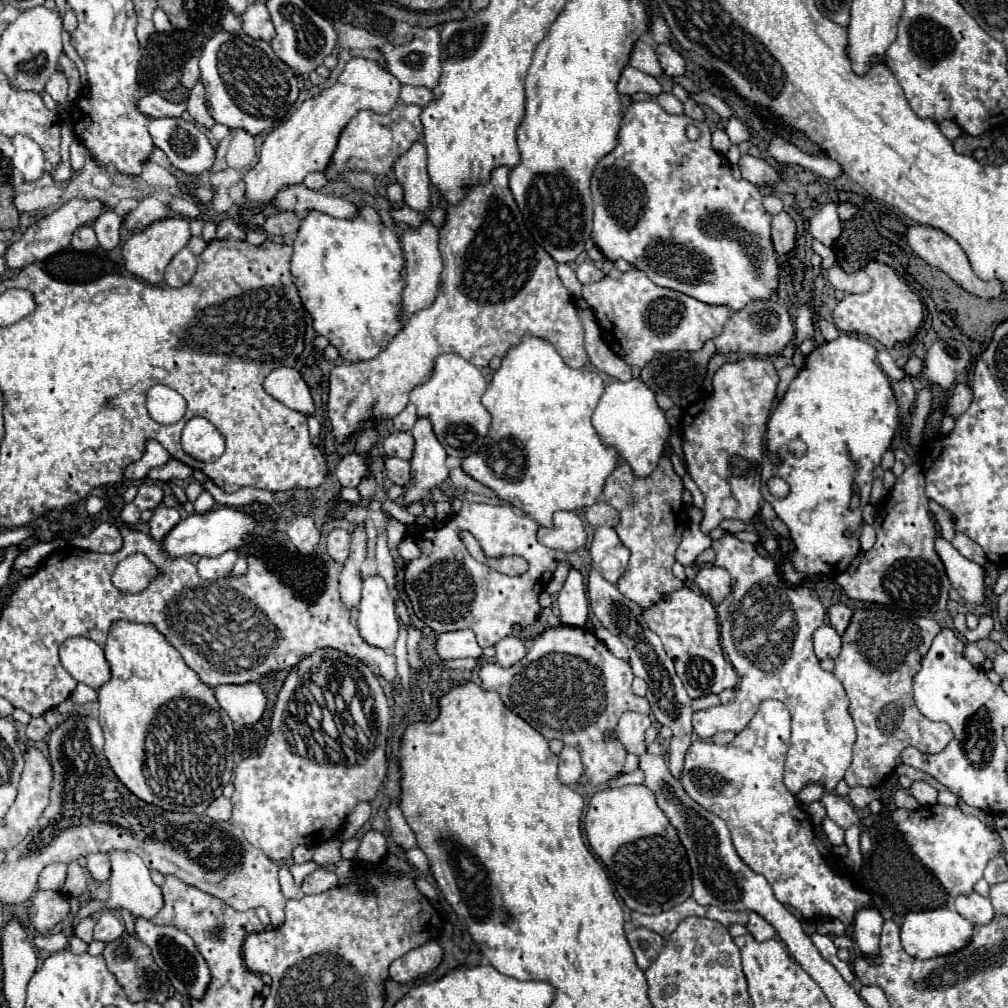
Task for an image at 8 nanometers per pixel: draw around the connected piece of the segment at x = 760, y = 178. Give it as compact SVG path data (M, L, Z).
M743 154L739 160L739 168L745 180L749 180L751 184L771 184L775 180L781 180L779 174L775 172L773 166L769 166L763 158L755 158L751 154Z

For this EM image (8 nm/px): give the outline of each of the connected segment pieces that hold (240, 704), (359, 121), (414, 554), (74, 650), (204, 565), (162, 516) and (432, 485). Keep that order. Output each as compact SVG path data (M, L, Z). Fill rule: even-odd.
M257 682L219 684L213 688L219 706L235 724L255 724L265 712L265 694Z
M397 104L391 112L387 112L383 116L375 114L371 110L357 112L339 134L337 148L331 156L329 166L325 168L327 180L333 182L349 170L387 176L393 166L393 160L397 160L397 156L405 154L409 150L409 146L421 138L423 124L419 120L419 114L421 114L421 108L409 106L409 104Z
M405 540L405 544L401 544L399 552L401 552L401 556L403 556L403 560L405 560L405 562L415 560L415 558L419 558L419 556L421 556L421 550L419 550L417 542L413 542L413 540L411 540L411 542L407 542L407 540Z
M67 638L59 646L59 658L63 668L77 682L91 686L93 690L101 688L101 684L109 680L109 664L105 660L103 648L89 638Z
M221 554L215 558L201 558L197 564L199 576L205 580L217 580L217 578L225 578L231 574L233 564L237 560L237 554Z
M163 502L153 510L153 518L149 520L151 526L151 536L155 540L163 540L165 532L169 532L169 528L173 528L173 524L177 524L177 520L181 520L179 510L165 506Z
M417 420L411 430L415 438L415 450L411 458L411 482L405 484L403 504L409 506L413 502L421 502L429 496L431 490L439 488L447 476L449 468L445 466L445 448L441 448L439 440L433 436L433 428L429 420Z

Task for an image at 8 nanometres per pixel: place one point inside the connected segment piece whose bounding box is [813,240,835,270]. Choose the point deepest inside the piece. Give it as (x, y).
(826, 253)

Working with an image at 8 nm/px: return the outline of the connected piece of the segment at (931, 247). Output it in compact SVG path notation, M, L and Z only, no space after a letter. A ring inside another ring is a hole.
M915 224L907 228L907 242L913 248L913 252L923 258L929 266L945 272L947 276L951 276L963 290L979 296L979 298L995 298L1001 294L1001 282L983 282L981 278L975 276L975 272L971 270L971 264L963 252L963 248L957 244L957 240L953 240L949 234L945 234L939 228L933 226L925 226L925 224Z

